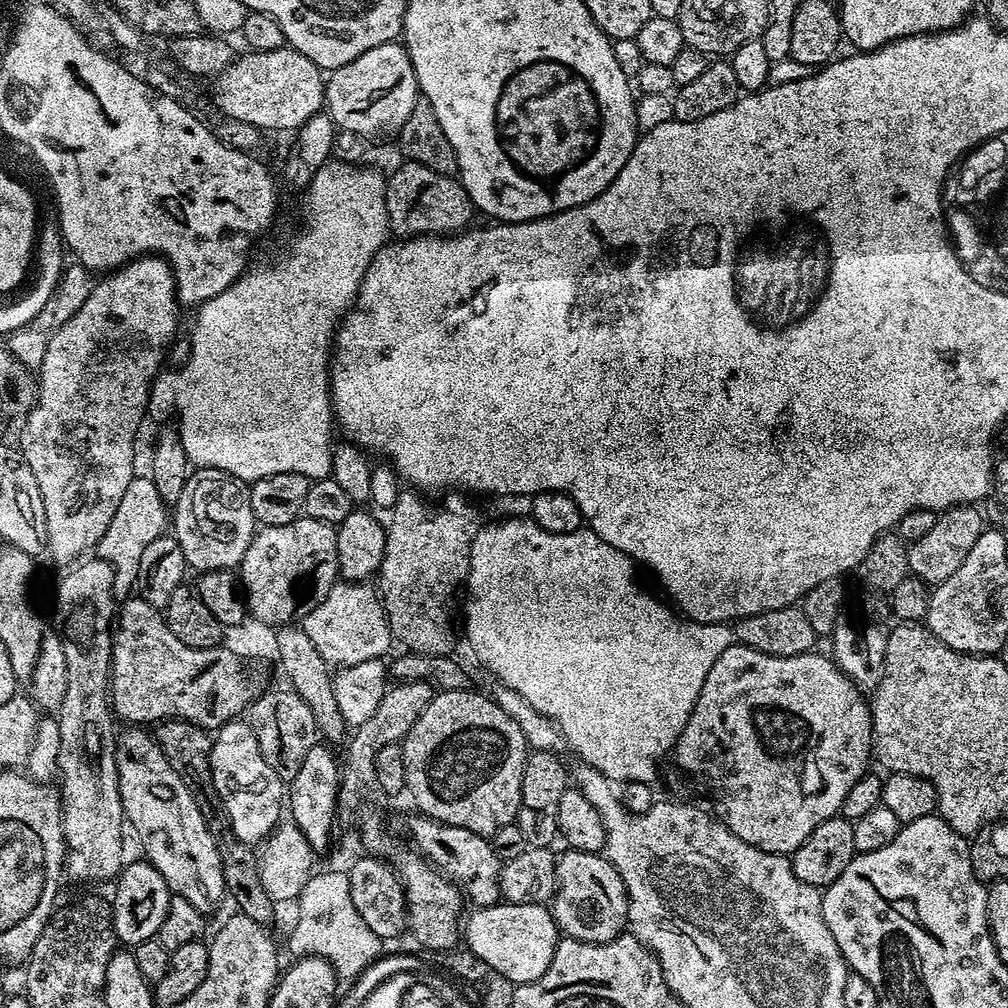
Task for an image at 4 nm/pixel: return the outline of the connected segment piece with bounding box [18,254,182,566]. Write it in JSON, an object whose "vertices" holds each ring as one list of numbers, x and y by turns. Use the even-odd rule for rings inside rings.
{"vertices":[[137,256,135,260,101,275,77,312,59,325,56,333,47,337,45,357,38,367,36,404,23,417,18,449,34,472,45,506,47,551,52,552,53,558,63,566,83,557,87,548,97,547,111,526,126,486,137,471,136,431,146,417,150,399,148,391,173,343,172,335,176,332,180,311,182,305,176,298,176,273,170,265,159,256]]}

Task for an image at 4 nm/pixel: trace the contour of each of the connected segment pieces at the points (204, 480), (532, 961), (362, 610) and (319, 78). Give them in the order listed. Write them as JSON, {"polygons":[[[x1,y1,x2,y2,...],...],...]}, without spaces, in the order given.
{"polygons":[[[196,468,182,487,181,497,174,505,174,535,185,555,189,569,197,573,210,570,235,569,242,562,252,537,258,531,250,510,249,485,234,479,229,472,217,468]],[[501,902,470,912,462,928,462,940,467,951,473,952,485,966,498,970,498,974,510,978,517,986,534,982,546,974,562,933,545,905]],[[340,580,333,584,326,598,304,617,300,624,314,643,318,654,330,666,341,668,385,657,394,641,388,617,377,589,365,581]],[[291,46,265,52,248,50,243,54,211,81,212,100,221,117,250,122,261,130,292,134,325,107,325,77,306,54]]]}

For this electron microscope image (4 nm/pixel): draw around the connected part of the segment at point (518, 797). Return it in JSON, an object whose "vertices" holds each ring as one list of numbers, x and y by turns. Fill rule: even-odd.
{"vertices":[[463,687,437,691,430,706,422,710,418,722,410,726,402,741,406,766,404,782,407,795,412,795,413,802,420,807,417,809,423,815,491,838,495,832,502,830,502,826,516,822,522,802,522,770,530,749,518,722,498,707,491,695,464,691]]}

